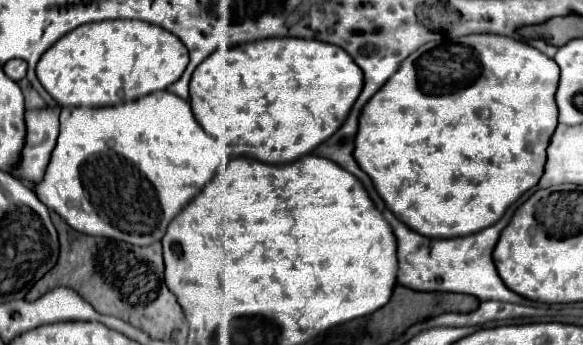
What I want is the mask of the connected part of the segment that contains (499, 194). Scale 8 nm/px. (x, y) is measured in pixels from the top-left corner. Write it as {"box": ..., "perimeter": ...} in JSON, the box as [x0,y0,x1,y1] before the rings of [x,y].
{"box":[353,33,559,239],"perimeter":[[[477,33],[463,37],[461,43],[425,43],[415,53],[411,53],[399,67],[399,71],[365,103],[361,117],[359,117],[359,131],[355,135],[357,151],[353,157],[357,159],[359,167],[371,177],[379,197],[385,201],[387,209],[403,221],[409,229],[417,231],[419,235],[433,237],[433,239],[447,239],[447,237],[463,237],[477,233],[493,223],[497,223],[507,207],[511,207],[525,191],[539,183],[547,159],[549,139],[557,127],[557,105],[555,105],[555,91],[559,81],[559,67],[553,59],[543,55],[539,49],[517,41],[513,37],[491,35],[491,33]]]}

